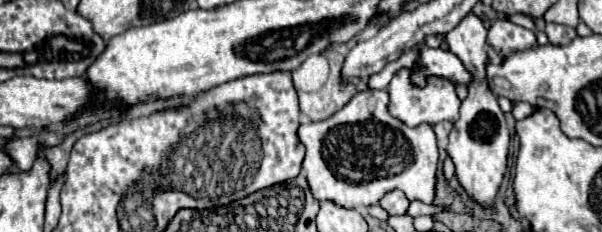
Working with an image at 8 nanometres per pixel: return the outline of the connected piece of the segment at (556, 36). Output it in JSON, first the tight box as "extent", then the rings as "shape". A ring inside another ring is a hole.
{"extent":[544,23,576,45],"shape":[[[546,23],[544,31],[548,35],[548,41],[554,45],[568,45],[576,37],[576,29],[566,27],[566,25],[558,25],[558,23]]]}

